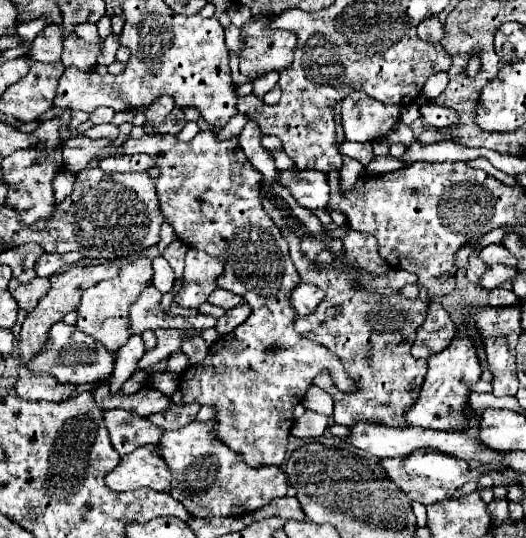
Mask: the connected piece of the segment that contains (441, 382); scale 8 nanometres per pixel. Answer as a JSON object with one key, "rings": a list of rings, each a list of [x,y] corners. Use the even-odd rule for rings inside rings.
{"rings":[[[459,332],[449,348],[441,350],[439,354],[433,354],[427,358],[429,362],[429,372],[423,382],[421,394],[413,408],[407,412],[407,422],[409,426],[423,426],[423,428],[433,428],[433,430],[455,430],[461,432],[467,424],[467,416],[463,408],[467,406],[467,396],[469,396],[469,384],[477,382],[481,378],[481,362],[477,356],[477,350],[473,342],[469,340],[467,332]]]}

